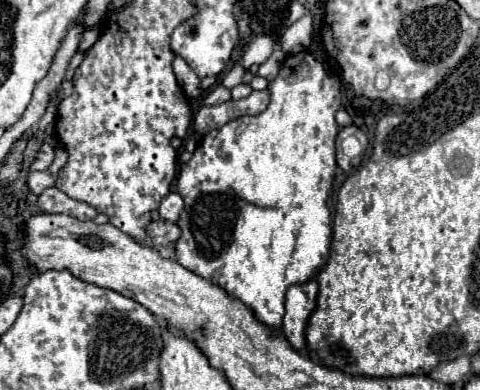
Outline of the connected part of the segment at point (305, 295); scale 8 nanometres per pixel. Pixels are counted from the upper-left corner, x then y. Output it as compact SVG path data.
M315 280L293 284L285 294L285 316L283 316L281 332L285 334L285 338L295 350L305 348L305 326L309 314L315 308L315 298L317 298Z

